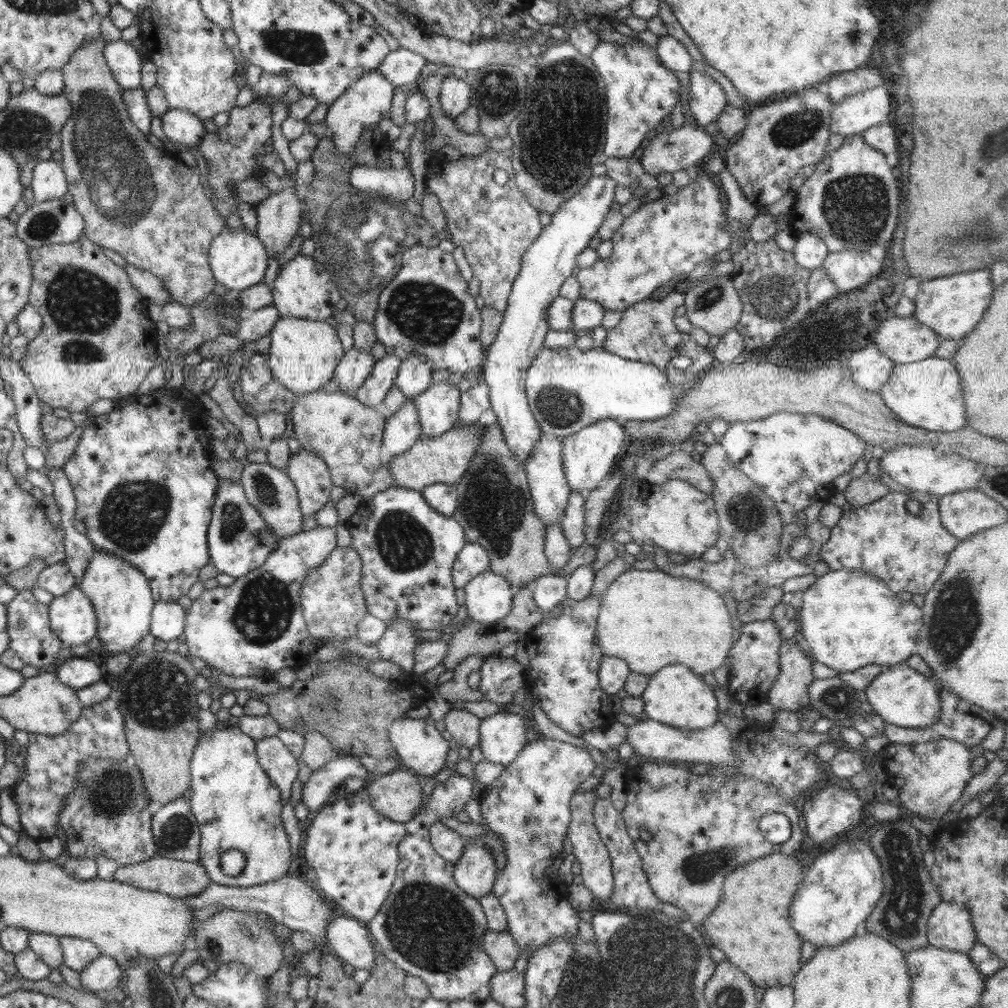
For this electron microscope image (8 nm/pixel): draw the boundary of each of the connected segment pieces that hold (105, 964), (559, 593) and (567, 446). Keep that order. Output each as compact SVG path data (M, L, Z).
M97 956L80 973L80 984L89 992L109 991L116 988L122 978L122 969L108 956Z
M558 575L539 576L528 585L534 602L546 613L567 599L567 580Z
M615 419L590 424L574 435L565 437L562 441L564 452L564 474L571 492L583 494L598 488L611 474L615 464L628 449L628 435L623 422Z

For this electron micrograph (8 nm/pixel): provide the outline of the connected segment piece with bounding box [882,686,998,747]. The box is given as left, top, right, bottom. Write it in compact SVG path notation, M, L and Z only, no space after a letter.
M945 686L939 687L939 697L942 704L942 715L933 725L920 728L900 727L894 724L886 723L883 728L883 734L886 735L890 743L900 744L918 744L920 742L930 742L931 740L940 740L941 738L949 738L956 742L961 742L968 747L978 746L984 737L992 730L997 722L997 717L986 712L983 708L970 704L964 699L956 696L949 688Z

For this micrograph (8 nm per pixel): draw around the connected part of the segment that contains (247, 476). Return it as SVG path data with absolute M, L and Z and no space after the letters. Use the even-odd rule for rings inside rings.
M247 463L241 474L247 501L259 512L268 528L274 532L277 542L302 532L304 516L300 510L298 493L290 477L284 472L274 468L269 463Z

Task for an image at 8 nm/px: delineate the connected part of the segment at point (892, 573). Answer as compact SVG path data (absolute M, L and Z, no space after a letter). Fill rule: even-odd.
M894 491L870 504L844 511L840 521L831 529L830 538L822 545L819 559L826 562L831 571L857 568L869 572L883 580L894 594L904 590L912 595L924 596L939 579L948 555L958 543L959 540L942 527L939 496L916 491L909 494ZM910 499L918 500L922 504L922 511L917 516L912 516L906 510L905 504Z

